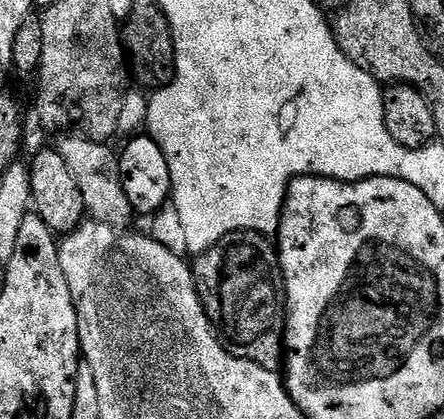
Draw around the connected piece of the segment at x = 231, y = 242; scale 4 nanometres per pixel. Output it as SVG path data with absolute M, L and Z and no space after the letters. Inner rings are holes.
M237 231L216 241L212 249L197 256L193 260L192 270L198 296L206 307L206 316L226 351L269 371L281 372L286 346L286 282L282 276L282 266L278 263L277 246L267 236L257 235L255 231Z

